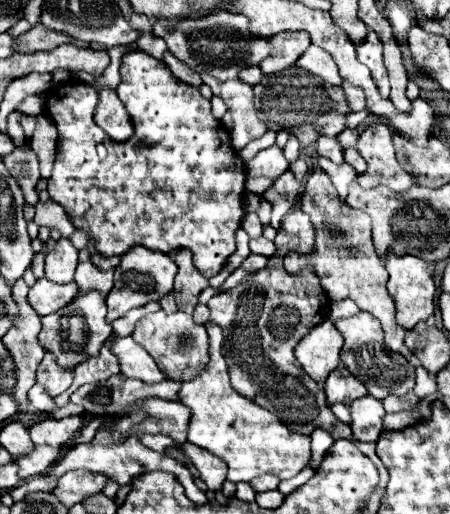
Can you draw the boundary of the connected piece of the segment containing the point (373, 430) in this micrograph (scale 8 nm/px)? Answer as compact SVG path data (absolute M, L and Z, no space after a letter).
M366 394L360 400L356 400L352 406L352 432L354 438L360 442L376 442L380 432L384 430L382 418L386 410L382 408L382 402L374 396Z

